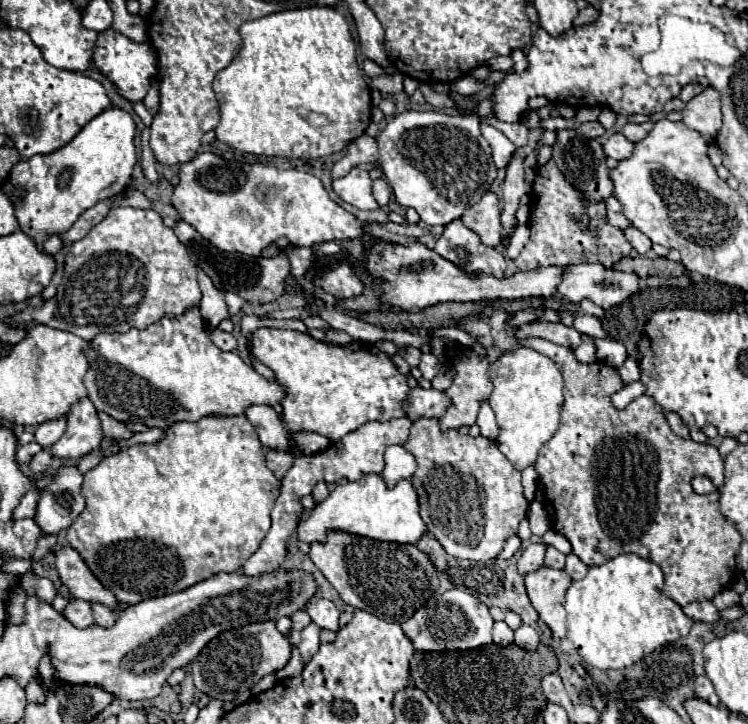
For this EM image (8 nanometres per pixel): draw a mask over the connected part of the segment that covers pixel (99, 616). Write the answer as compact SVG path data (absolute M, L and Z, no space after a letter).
M90 603L92 605L92 615L94 615L94 621L96 625L102 625L102 627L112 627L114 621L116 621L116 615L112 609L108 609L106 605L100 605L100 603Z

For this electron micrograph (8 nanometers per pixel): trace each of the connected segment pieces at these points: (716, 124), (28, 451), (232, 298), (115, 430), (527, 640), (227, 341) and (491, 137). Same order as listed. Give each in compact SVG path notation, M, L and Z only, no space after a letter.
M706 87L700 95L696 95L692 101L686 103L680 115L684 125L698 131L710 143L722 127L720 93L712 87Z
M28 443L28 445L20 445L18 451L16 451L16 457L18 457L18 463L30 463L30 459L40 453L44 447L38 445L38 443Z
M226 293L224 299L226 299L226 305L228 305L228 313L230 313L230 315L240 313L240 309L242 309L242 305L244 305L244 299L242 299L242 297L238 297L236 293Z
M100 413L100 423L102 423L102 431L104 431L106 437L122 439L122 437L130 437L130 435L132 435L124 425L116 423L116 421L114 421L112 417L108 417L106 413Z
M518 627L516 629L516 639L514 639L516 645L520 645L522 649L526 651L534 651L538 645L540 645L540 635L534 627Z
M212 329L210 331L210 339L214 341L216 347L220 347L222 351L234 351L236 349L236 339L232 333L224 333L220 329Z
M480 125L480 129L482 129L482 135L488 139L488 143L492 145L492 155L494 155L496 167L504 169L516 151L514 143L504 133L500 133L498 129L494 129L490 125Z

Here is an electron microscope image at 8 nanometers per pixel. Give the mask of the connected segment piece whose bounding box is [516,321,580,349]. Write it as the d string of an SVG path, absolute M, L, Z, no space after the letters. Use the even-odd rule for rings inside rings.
M538 321L532 325L522 325L520 331L516 333L518 337L542 337L552 343L576 349L580 345L580 333L574 327L566 327L562 323L546 323Z

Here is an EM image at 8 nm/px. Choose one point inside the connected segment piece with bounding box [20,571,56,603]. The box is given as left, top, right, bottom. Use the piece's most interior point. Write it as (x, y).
(43, 589)

